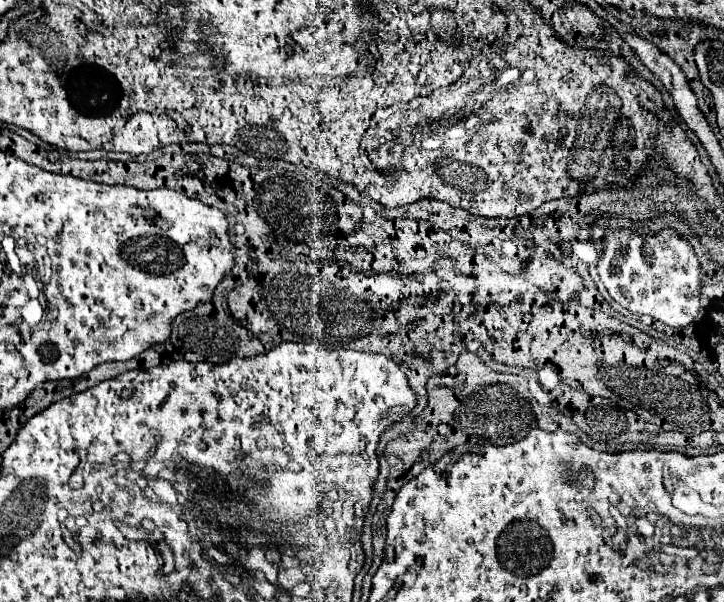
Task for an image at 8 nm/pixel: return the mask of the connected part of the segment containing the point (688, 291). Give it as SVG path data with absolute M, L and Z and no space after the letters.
M605 229L605 233L605 255L597 265L597 273L609 295L621 307L633 313L651 315L665 325L685 327L693 323L699 307L701 265L693 259L693 249L689 243L685 243L685 239L677 239L677 235L669 229L649 239L629 235L629 231L621 229Z

